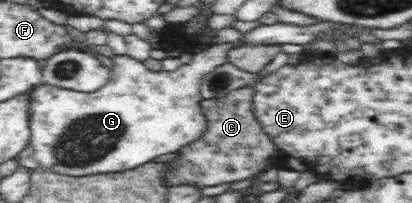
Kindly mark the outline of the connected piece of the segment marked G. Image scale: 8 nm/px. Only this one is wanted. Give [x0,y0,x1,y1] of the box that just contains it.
[16,44,230,177]

